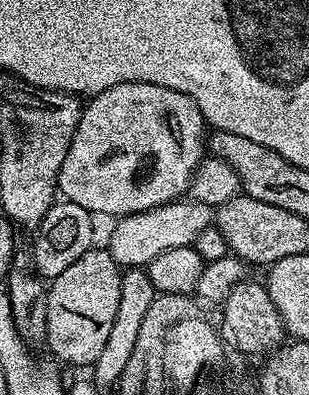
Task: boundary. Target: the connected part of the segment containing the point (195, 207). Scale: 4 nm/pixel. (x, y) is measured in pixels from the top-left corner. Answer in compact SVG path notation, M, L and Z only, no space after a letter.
M192 199L166 203L149 211L133 215L124 215L114 220L115 228L111 231L109 250L113 261L117 261L120 269L143 269L161 253L169 253L169 249L181 249L192 246L201 233L213 223L213 208Z

